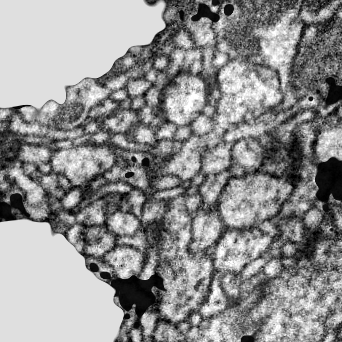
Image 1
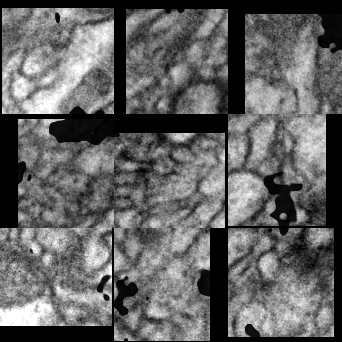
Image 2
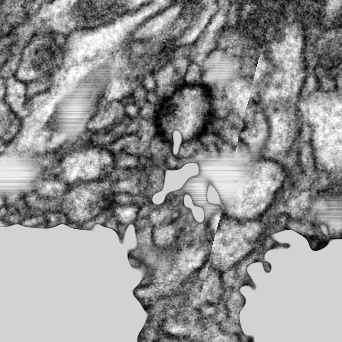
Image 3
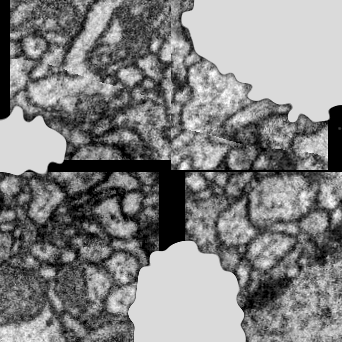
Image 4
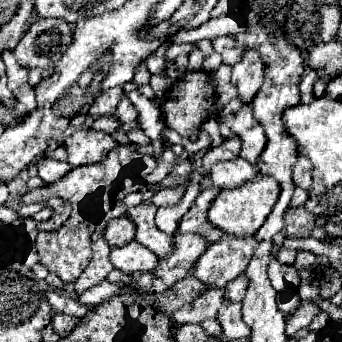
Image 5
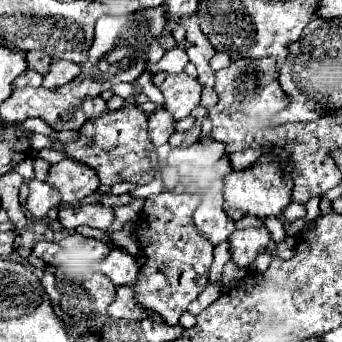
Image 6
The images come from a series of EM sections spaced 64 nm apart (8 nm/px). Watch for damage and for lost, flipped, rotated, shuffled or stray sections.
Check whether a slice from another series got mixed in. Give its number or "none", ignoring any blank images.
none

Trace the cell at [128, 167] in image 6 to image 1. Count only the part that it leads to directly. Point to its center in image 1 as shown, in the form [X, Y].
[122, 121]

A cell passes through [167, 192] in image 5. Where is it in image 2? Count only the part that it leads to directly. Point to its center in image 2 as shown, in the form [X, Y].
[157, 225]

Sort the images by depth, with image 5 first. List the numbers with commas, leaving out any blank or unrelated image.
5, 3, 2, 1, 4, 6

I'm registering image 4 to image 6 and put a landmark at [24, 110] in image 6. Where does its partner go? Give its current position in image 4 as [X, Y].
[46, 101]

